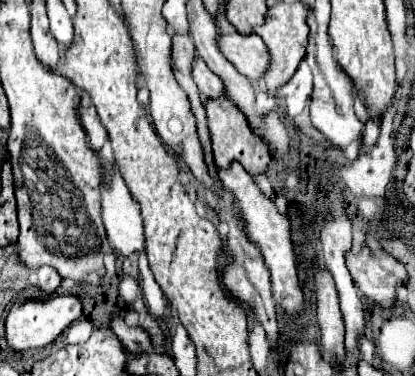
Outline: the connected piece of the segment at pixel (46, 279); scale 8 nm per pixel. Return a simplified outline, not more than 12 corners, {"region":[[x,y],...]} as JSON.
{"region":[[51,266],[37,270],[37,286],[53,294],[61,284],[59,272]]}

